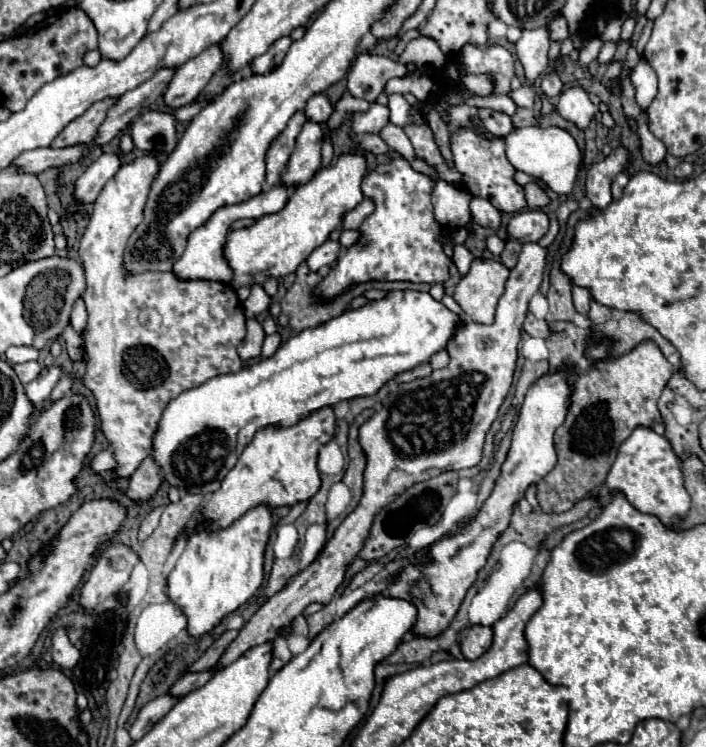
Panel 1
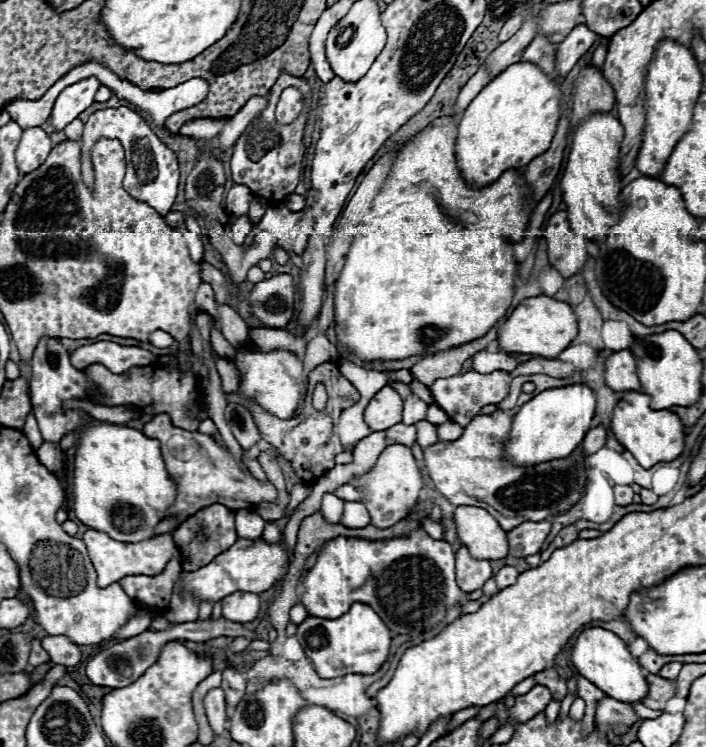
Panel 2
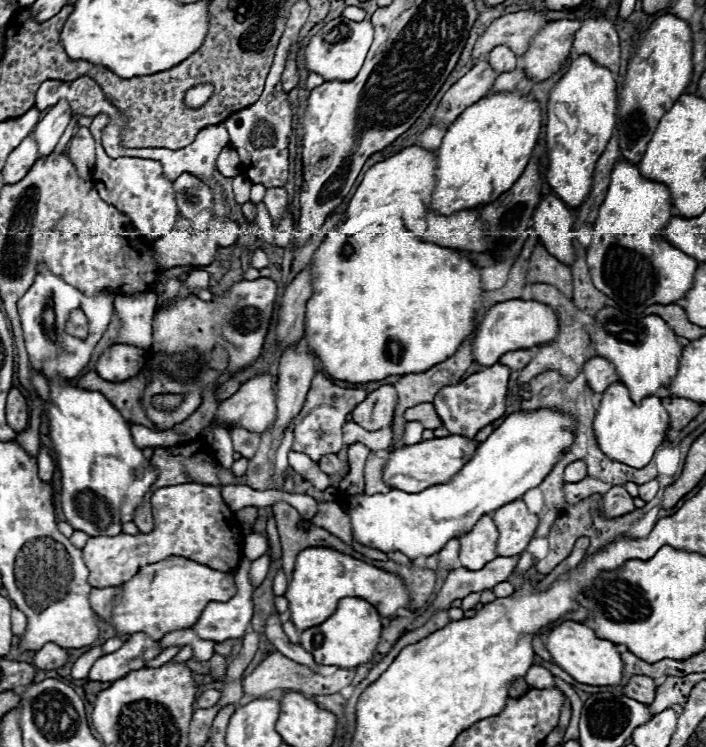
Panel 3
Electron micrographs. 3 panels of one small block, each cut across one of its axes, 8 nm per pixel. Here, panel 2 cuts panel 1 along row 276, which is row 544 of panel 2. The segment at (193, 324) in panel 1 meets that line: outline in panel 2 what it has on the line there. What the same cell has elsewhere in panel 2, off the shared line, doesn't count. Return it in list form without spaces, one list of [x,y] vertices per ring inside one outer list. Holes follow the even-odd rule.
[[[86,530],[84,542],[86,542],[88,554],[92,558],[92,564],[96,568],[96,574],[98,574],[98,586],[110,586],[114,582],[120,582],[124,576],[132,576],[132,574],[144,574],[144,576],[160,574],[172,558],[176,558],[180,564],[184,564],[182,550],[178,550],[178,546],[174,546],[172,534],[162,534],[162,536],[150,538],[146,542],[118,542],[118,540],[112,540],[104,532]]]

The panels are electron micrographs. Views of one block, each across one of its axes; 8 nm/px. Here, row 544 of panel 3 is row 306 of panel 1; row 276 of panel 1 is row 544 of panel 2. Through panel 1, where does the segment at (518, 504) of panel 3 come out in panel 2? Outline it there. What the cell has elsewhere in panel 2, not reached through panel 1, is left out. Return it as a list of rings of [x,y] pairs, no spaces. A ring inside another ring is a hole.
[[[522,522],[514,530],[508,532],[508,544],[510,544],[510,556],[514,558],[526,558],[532,554],[538,554],[546,536],[550,532],[550,522]]]

